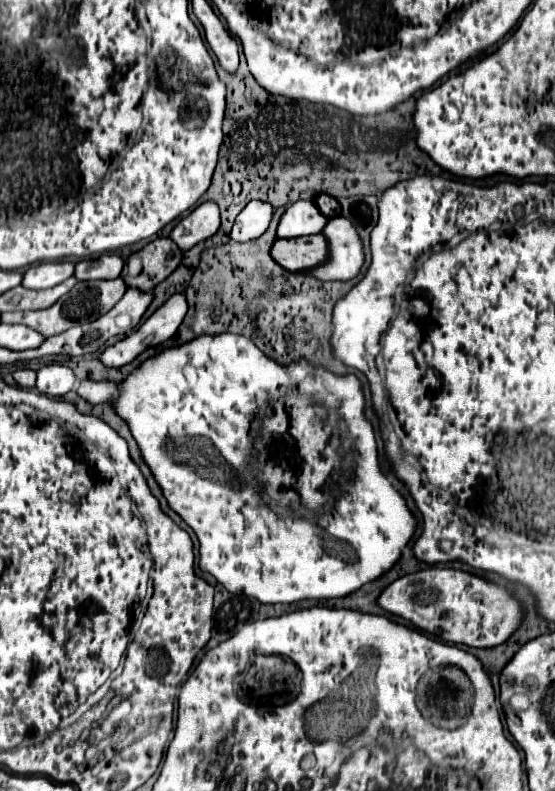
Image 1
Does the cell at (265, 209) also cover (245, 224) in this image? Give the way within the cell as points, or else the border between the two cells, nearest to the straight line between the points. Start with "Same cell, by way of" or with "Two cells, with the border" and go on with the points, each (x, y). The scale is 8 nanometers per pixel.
Same cell, by way of (255, 216)

